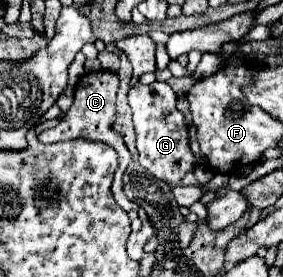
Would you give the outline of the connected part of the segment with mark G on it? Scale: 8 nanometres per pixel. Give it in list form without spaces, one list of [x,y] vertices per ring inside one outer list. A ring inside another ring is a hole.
[[[154,81],[150,85],[138,83],[130,89],[128,103],[134,111],[140,165],[156,179],[162,179],[168,185],[178,185],[180,179],[194,169],[196,157],[192,155],[188,145],[188,127],[184,123],[184,115],[176,109],[176,93],[170,89],[168,83],[160,81]]]

